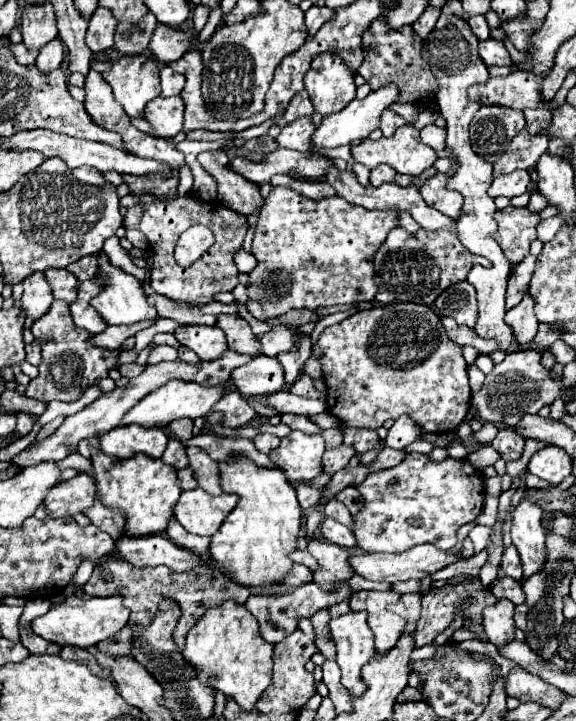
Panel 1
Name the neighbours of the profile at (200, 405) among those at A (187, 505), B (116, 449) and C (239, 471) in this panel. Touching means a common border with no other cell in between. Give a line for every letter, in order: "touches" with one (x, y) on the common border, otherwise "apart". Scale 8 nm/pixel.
A: apart
B: touches (141, 425)
C: apart

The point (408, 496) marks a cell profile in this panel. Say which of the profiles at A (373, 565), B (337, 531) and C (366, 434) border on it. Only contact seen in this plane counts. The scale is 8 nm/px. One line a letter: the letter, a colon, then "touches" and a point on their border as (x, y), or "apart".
A: touches (407, 549)
B: touches (354, 536)
C: apart

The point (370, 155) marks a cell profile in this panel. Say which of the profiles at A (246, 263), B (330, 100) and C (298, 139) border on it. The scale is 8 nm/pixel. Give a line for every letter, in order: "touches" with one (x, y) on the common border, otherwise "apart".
A: apart
B: apart
C: apart

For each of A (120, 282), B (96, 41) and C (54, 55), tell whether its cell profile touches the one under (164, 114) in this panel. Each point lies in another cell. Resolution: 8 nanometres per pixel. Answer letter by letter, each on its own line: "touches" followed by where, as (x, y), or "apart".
A: apart
B: apart
C: apart

